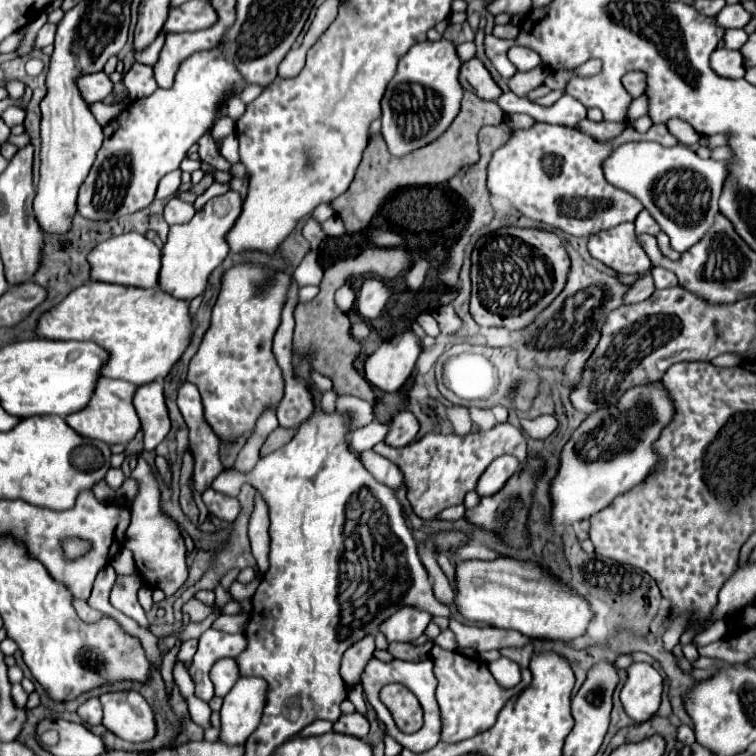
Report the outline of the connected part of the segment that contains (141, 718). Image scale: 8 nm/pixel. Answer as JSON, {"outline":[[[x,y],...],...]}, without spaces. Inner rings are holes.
{"outline":[[[113,692],[101,696],[105,712],[103,726],[127,742],[147,742],[155,736],[157,724],[151,706],[137,692]]]}

